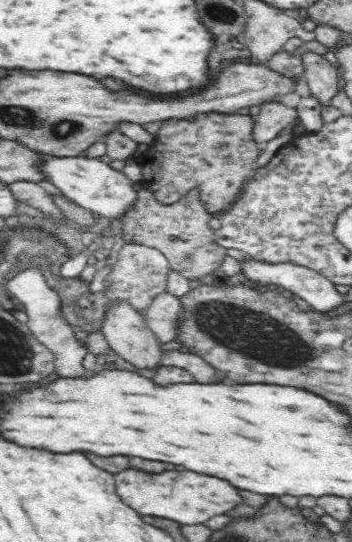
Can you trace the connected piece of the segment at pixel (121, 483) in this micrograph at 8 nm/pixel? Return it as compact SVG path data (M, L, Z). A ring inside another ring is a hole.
M129 468L129 470L117 472L113 478L115 478L117 494L121 496L121 500L125 500L125 504L135 508L139 514L161 516L161 518L169 518L181 524L203 524L211 520L213 516L227 514L233 508L245 504L245 498L239 494L239 490L227 480L189 472L189 470L143 474Z

